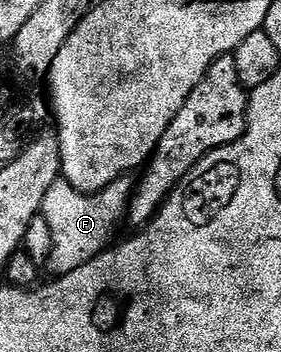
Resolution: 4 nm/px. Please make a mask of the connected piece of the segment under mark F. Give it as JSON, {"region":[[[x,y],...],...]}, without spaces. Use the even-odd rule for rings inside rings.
{"region":[[[63,177],[55,180],[43,198],[40,212],[47,221],[47,226],[51,228],[52,248],[47,267],[48,270],[54,271],[52,273],[54,276],[60,277],[87,265],[87,261],[99,257],[114,242],[113,234],[117,231],[117,222],[126,218],[129,201],[135,190],[134,180],[131,180],[132,178],[129,177],[116,179],[111,186],[105,188],[104,191],[97,192],[96,195],[84,195],[82,191],[75,189],[75,185],[71,185]]]}

